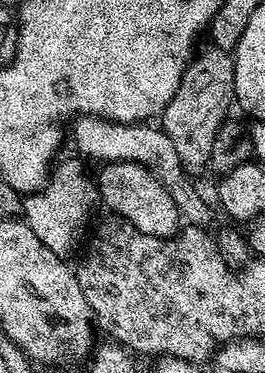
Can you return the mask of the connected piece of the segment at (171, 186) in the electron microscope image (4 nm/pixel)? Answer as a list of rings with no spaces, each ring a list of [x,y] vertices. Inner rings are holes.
[[[79,117],[73,122],[73,141],[78,149],[76,151],[84,158],[97,159],[99,163],[108,163],[110,161],[117,162],[135,162],[137,165],[144,165],[156,181],[167,189],[168,193],[177,204],[177,212],[180,214],[182,220],[192,228],[210,228],[210,223],[213,219],[211,209],[196,185],[191,181],[192,177],[188,170],[182,167],[182,161],[179,155],[176,154],[175,145],[172,143],[165,133],[165,131],[158,126],[149,123],[138,124],[119,124],[118,121],[103,120],[101,117]]]

